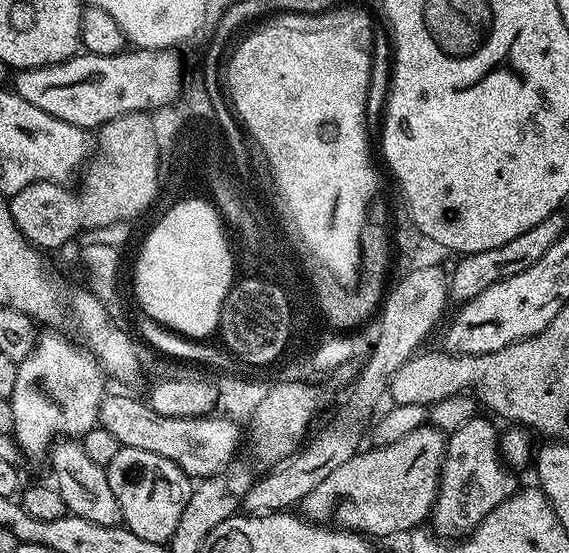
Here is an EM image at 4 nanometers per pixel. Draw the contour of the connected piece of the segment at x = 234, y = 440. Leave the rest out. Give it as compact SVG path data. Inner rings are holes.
M113 392L106 393L105 397L102 398L99 416L97 417L98 423L103 428L107 428L107 432L111 432L111 436L115 436L115 440L119 440L122 446L143 448L143 452L155 452L155 456L163 456L167 460L179 464L179 468L183 468L183 472L193 480L210 478L211 475L218 474L238 457L237 449L240 446L242 449L243 446L243 426L242 423L240 426L236 422L237 420L236 417L226 416L221 412L201 414L198 418L159 416L159 412L150 408L148 401L141 399L140 402L139 399L132 398L129 394L113 394Z

